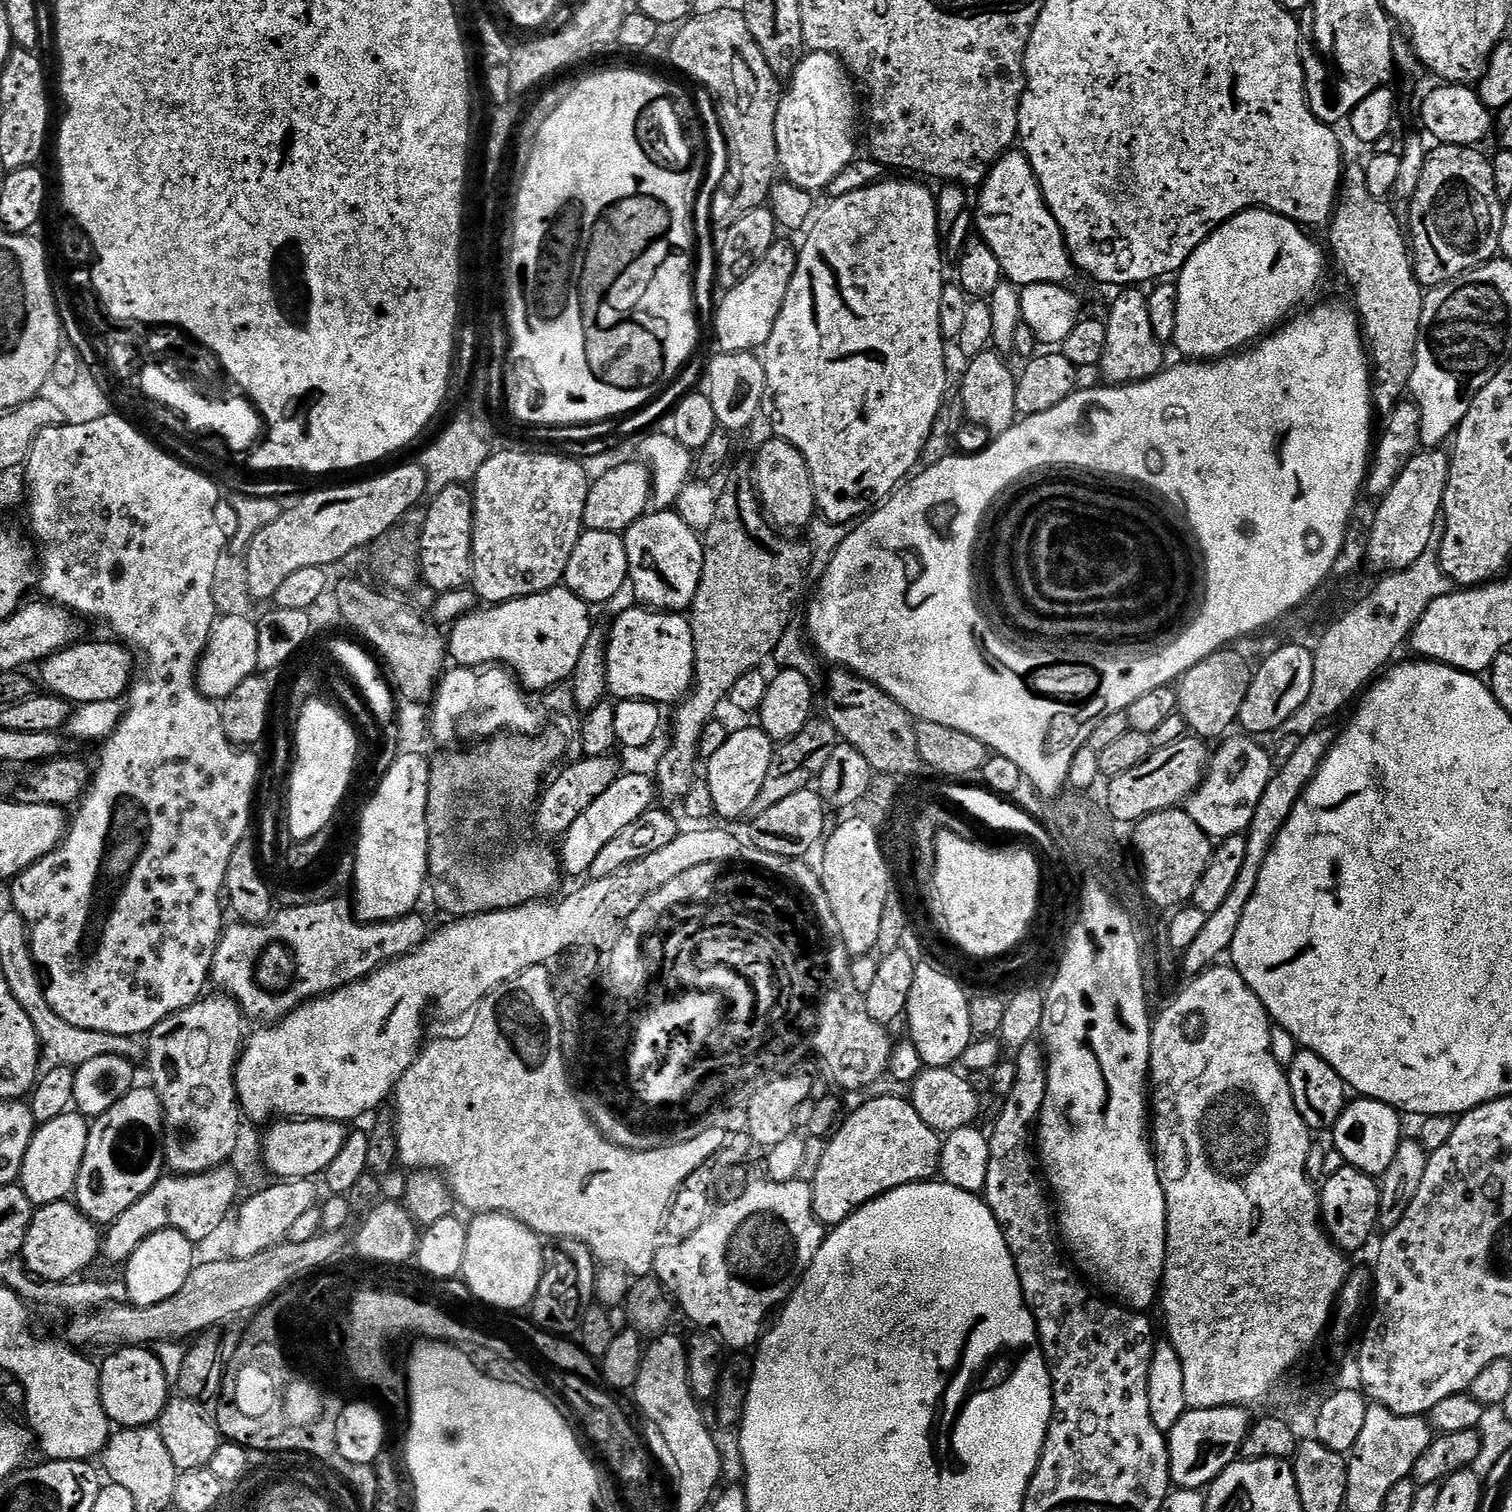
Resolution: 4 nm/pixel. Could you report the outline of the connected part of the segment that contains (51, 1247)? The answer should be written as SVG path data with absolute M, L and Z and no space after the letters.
M59 1200L37 1207L32 1213L26 1246L22 1253L25 1268L40 1280L59 1282L79 1277L102 1252L102 1232L75 1203Z

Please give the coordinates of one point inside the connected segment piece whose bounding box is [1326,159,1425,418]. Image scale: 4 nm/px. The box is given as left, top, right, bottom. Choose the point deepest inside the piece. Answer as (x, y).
(1367, 239)

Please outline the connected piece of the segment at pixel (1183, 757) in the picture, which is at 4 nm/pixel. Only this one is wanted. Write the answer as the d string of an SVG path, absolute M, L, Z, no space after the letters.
M1186 734L1170 746L1155 749L1152 756L1142 762L1142 766L1134 766L1134 770L1107 781L1107 812L1117 825L1132 826L1150 814L1183 805L1204 779L1209 759L1209 745L1192 734Z

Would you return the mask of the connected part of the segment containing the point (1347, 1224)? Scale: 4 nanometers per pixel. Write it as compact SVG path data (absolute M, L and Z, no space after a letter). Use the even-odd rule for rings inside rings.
M1344 1167L1338 1170L1338 1174L1330 1174L1319 1185L1320 1197L1320 1222L1324 1225L1324 1231L1328 1233L1329 1240L1345 1254L1356 1252L1372 1236L1372 1231L1377 1231L1380 1219L1380 1185L1377 1177L1367 1176L1357 1168Z

